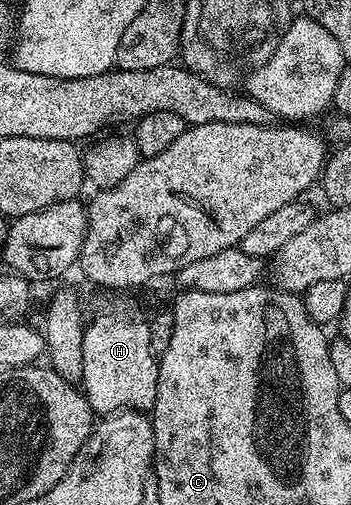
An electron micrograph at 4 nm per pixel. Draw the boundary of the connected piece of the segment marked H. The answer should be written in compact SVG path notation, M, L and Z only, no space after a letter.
M104 311L87 320L82 337L82 394L88 398L97 416L107 417L114 411L151 412L158 389L158 357L150 349L149 320L136 311Z

